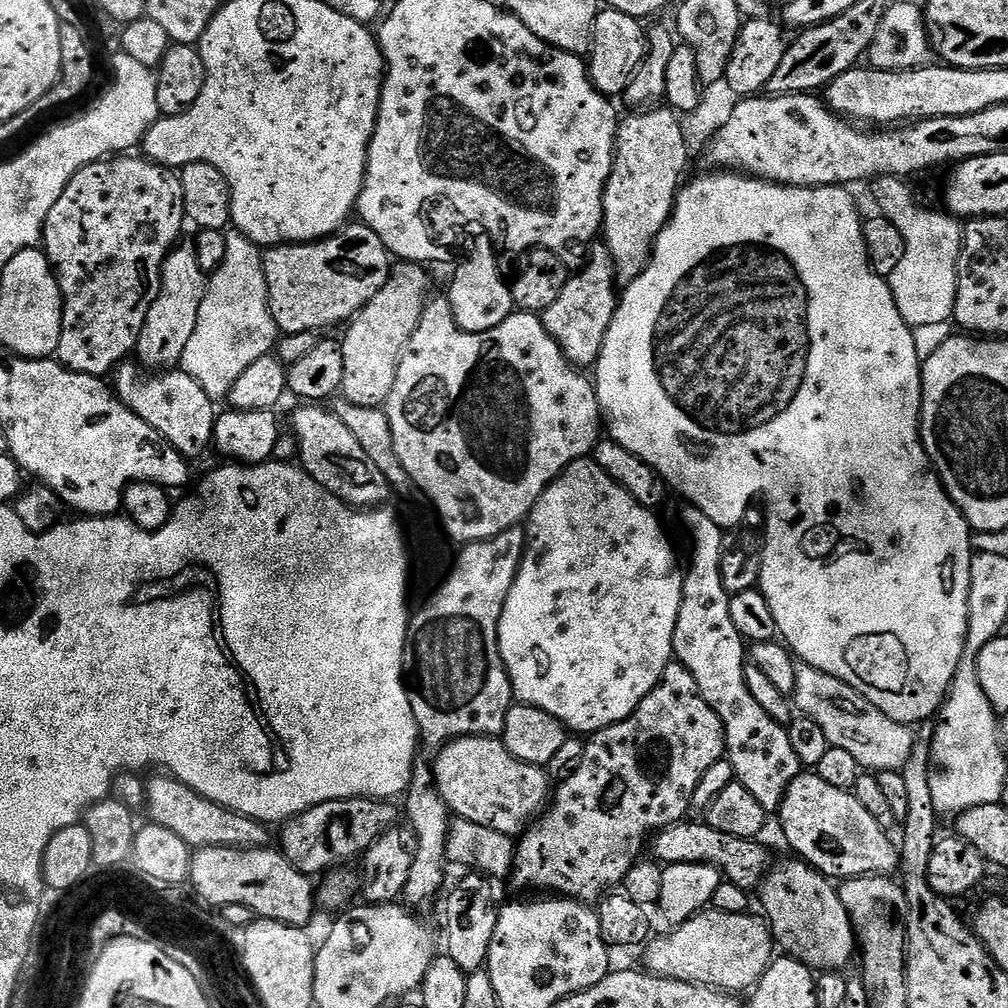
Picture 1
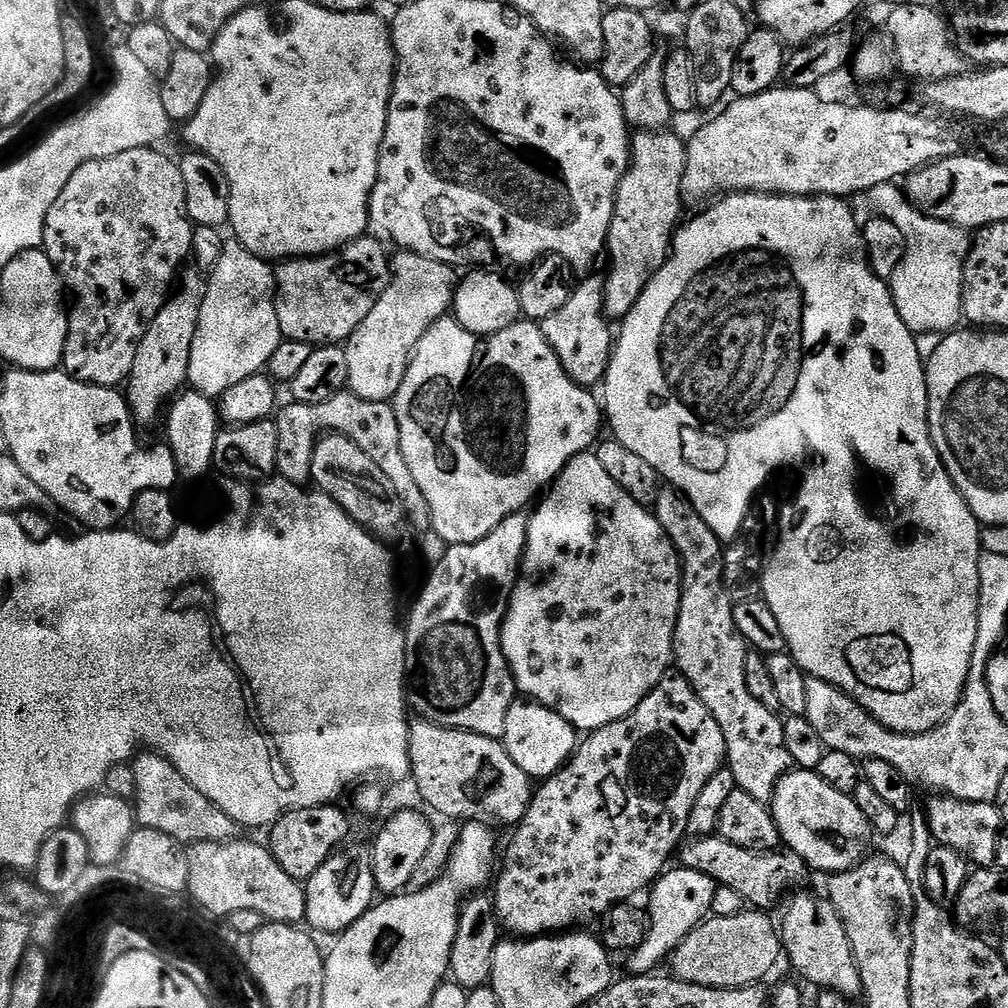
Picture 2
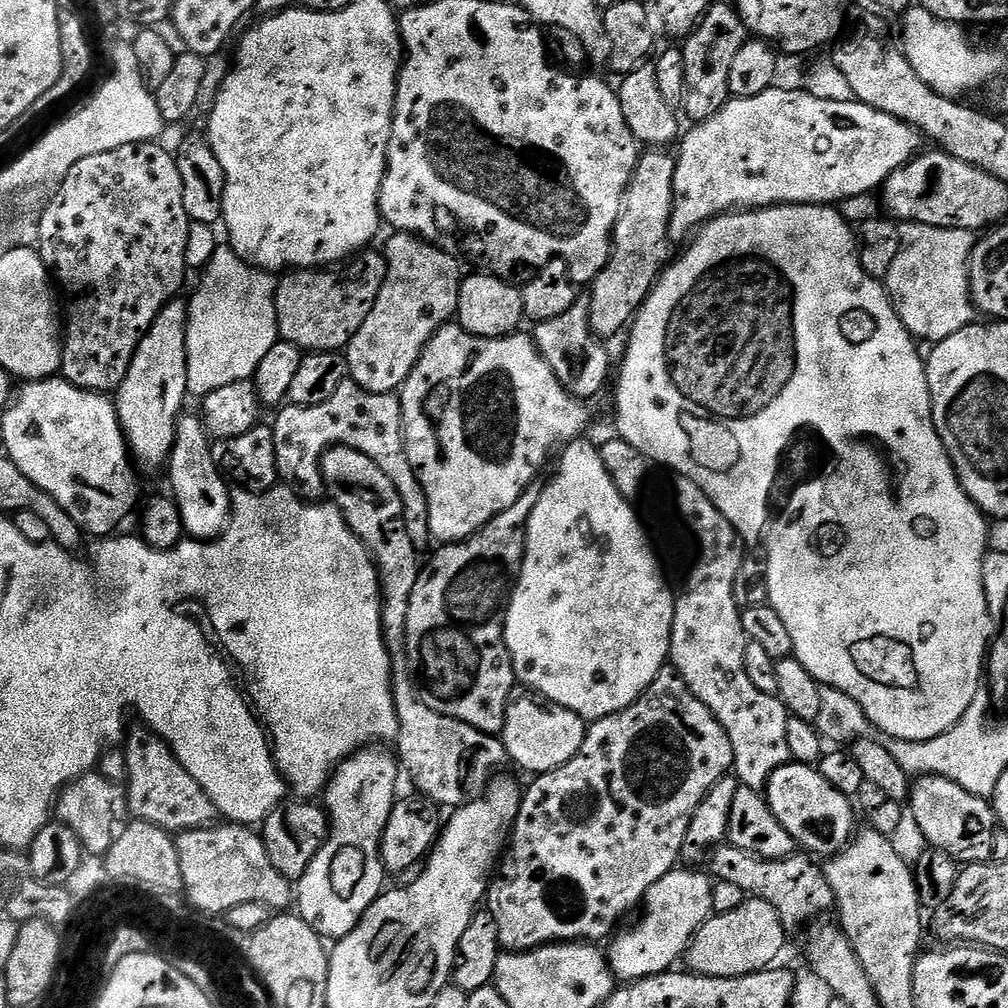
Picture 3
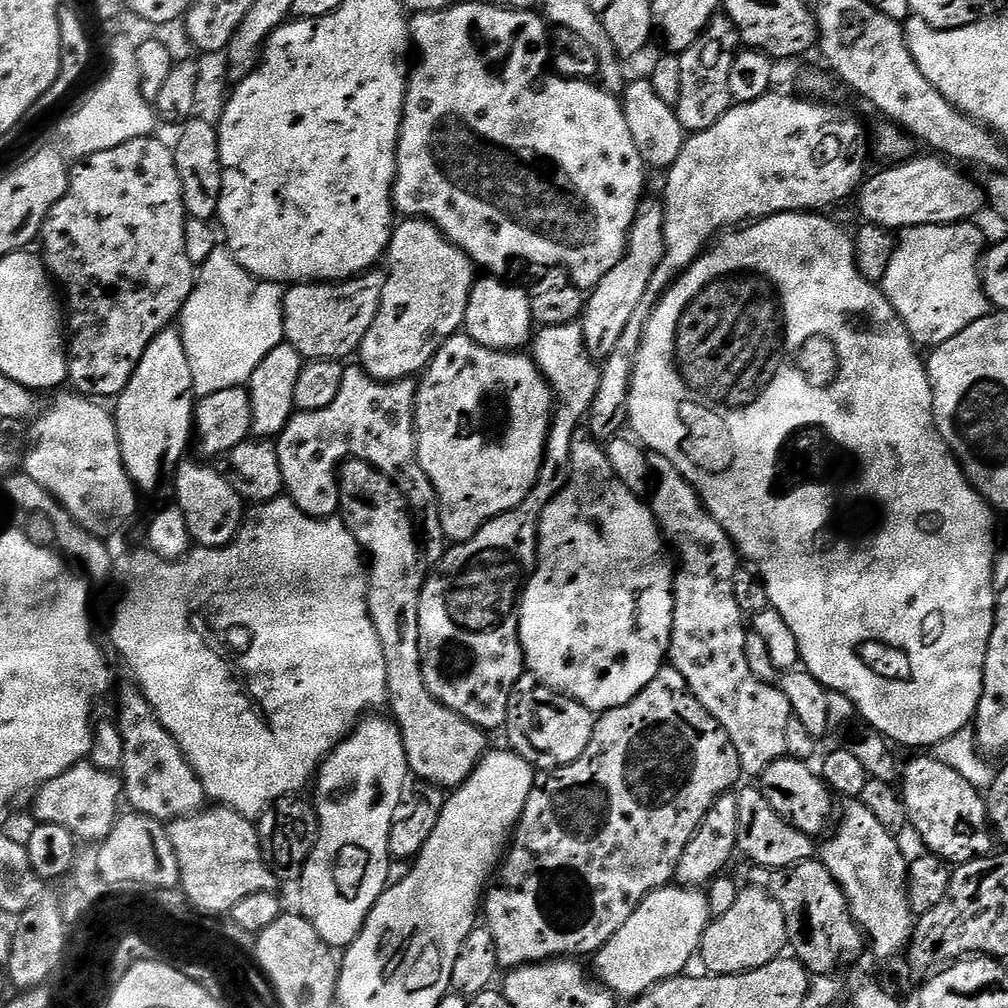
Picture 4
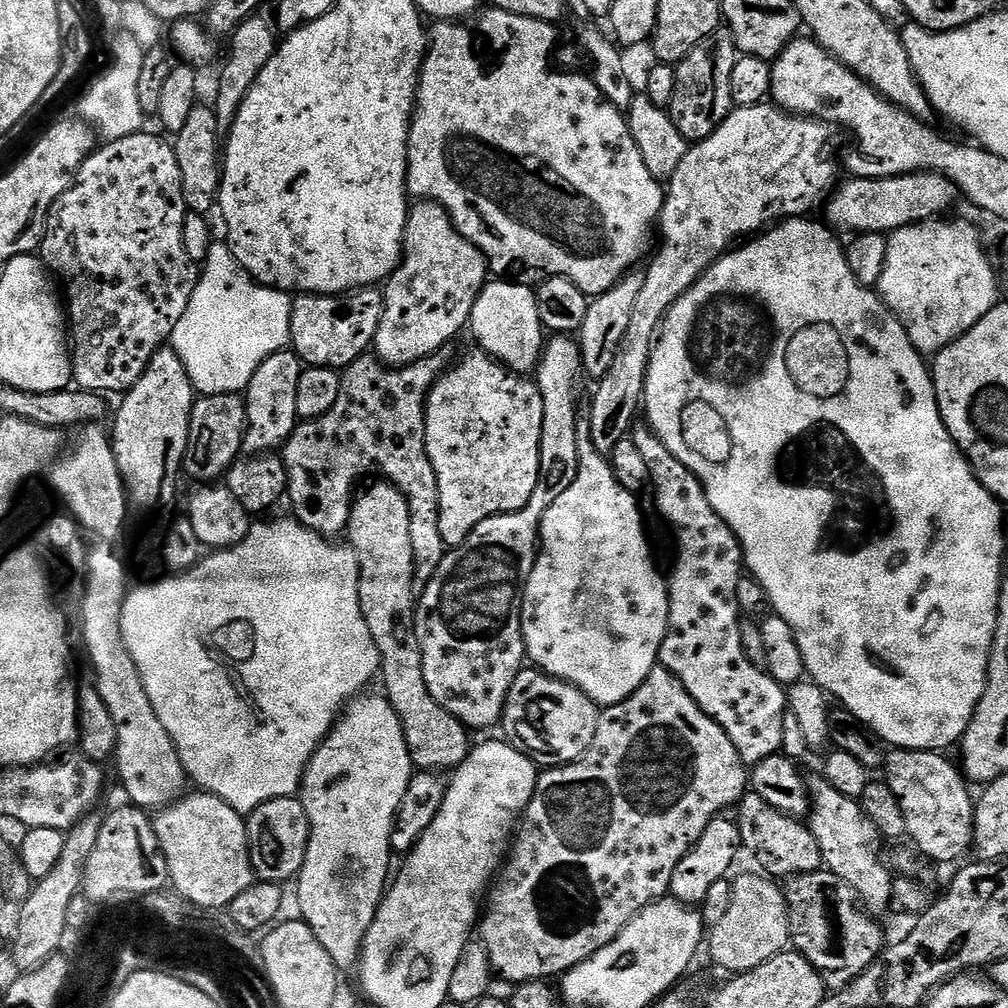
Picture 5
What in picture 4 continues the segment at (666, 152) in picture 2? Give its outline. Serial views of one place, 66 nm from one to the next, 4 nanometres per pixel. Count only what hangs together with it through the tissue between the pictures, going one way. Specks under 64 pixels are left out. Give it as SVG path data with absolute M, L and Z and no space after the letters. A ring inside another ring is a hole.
M660 202L645 203L636 216L636 221L632 223L628 248L618 266L614 266L614 270L610 270L610 274L606 274L606 278L602 278L602 282L598 282L586 296L582 317L586 350L590 350L590 354L598 362L610 358L618 338L622 338L622 330L626 330L626 322L630 322L634 310L638 310L638 302L642 302L642 294L646 294L650 278L654 278L654 270L658 270L662 262L663 253L664 205Z

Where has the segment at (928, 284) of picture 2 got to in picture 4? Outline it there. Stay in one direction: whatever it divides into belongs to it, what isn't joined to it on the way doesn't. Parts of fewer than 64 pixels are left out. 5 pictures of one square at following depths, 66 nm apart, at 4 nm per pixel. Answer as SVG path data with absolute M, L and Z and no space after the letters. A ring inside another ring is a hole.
M931 224L930 226L914 226L903 229L899 233L894 250L894 258L890 258L890 267L886 270L886 278L882 291L890 306L900 316L906 326L908 335L917 345L935 346L954 338L954 334L962 334L966 326L989 315L990 305L984 293L984 284L980 280L980 262L985 251L984 236L980 232L972 232L973 225Z

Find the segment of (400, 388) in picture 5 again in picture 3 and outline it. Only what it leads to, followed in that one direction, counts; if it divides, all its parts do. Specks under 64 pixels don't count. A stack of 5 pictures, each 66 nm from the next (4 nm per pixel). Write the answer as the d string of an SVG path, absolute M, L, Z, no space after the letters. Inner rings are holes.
M349 378L338 386L337 392L327 402L305 408L289 403L277 412L280 413L276 421L270 424L274 434L276 470L279 479L302 499L316 502L325 495L326 485L320 469L325 452L331 448L353 448L382 466L386 478L390 478L403 495L404 515L415 523L417 520L420 526L427 525L428 499L418 482L414 466L410 466L404 445L404 415L399 395L391 392L374 394Z

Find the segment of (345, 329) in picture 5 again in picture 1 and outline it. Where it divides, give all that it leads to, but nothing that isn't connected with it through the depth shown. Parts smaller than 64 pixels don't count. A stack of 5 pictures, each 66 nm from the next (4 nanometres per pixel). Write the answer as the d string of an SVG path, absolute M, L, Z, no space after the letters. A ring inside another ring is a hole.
M349 222L325 240L311 240L308 244L280 244L263 253L264 273L268 287L268 305L277 329L283 335L303 332L323 333L323 328L347 325L386 286L394 263L388 248L363 222Z

